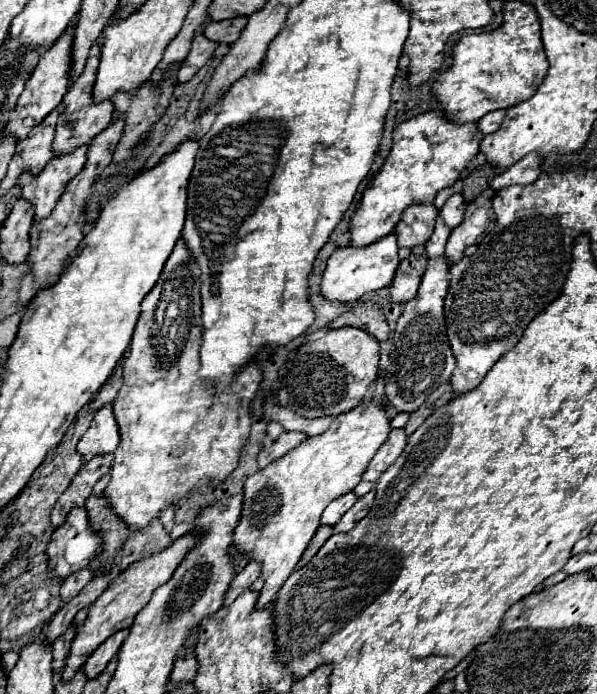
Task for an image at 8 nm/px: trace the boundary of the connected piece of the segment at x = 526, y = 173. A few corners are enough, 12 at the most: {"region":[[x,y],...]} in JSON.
{"region":[[531,153],[491,181],[507,185],[531,185],[541,175],[541,159]]}

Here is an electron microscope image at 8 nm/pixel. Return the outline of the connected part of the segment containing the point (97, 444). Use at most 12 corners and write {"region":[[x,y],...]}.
{"region":[[111,405],[95,413],[77,443],[83,459],[113,453],[119,429]]}

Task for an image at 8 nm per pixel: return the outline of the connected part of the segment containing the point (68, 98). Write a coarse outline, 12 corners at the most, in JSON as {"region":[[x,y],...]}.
{"region":[[101,45],[69,87],[53,141],[55,155],[89,145],[113,119],[93,101]]}

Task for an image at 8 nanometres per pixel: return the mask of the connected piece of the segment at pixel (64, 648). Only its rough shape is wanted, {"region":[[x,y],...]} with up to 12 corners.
{"region":[[73,625],[53,643],[53,671],[65,667],[75,629]]}

